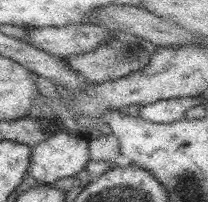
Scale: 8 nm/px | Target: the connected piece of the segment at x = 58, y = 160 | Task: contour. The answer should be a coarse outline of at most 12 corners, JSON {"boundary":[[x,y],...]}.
{"boundary":[[63,130],[31,146],[28,171],[52,186],[89,160],[88,142]]}

